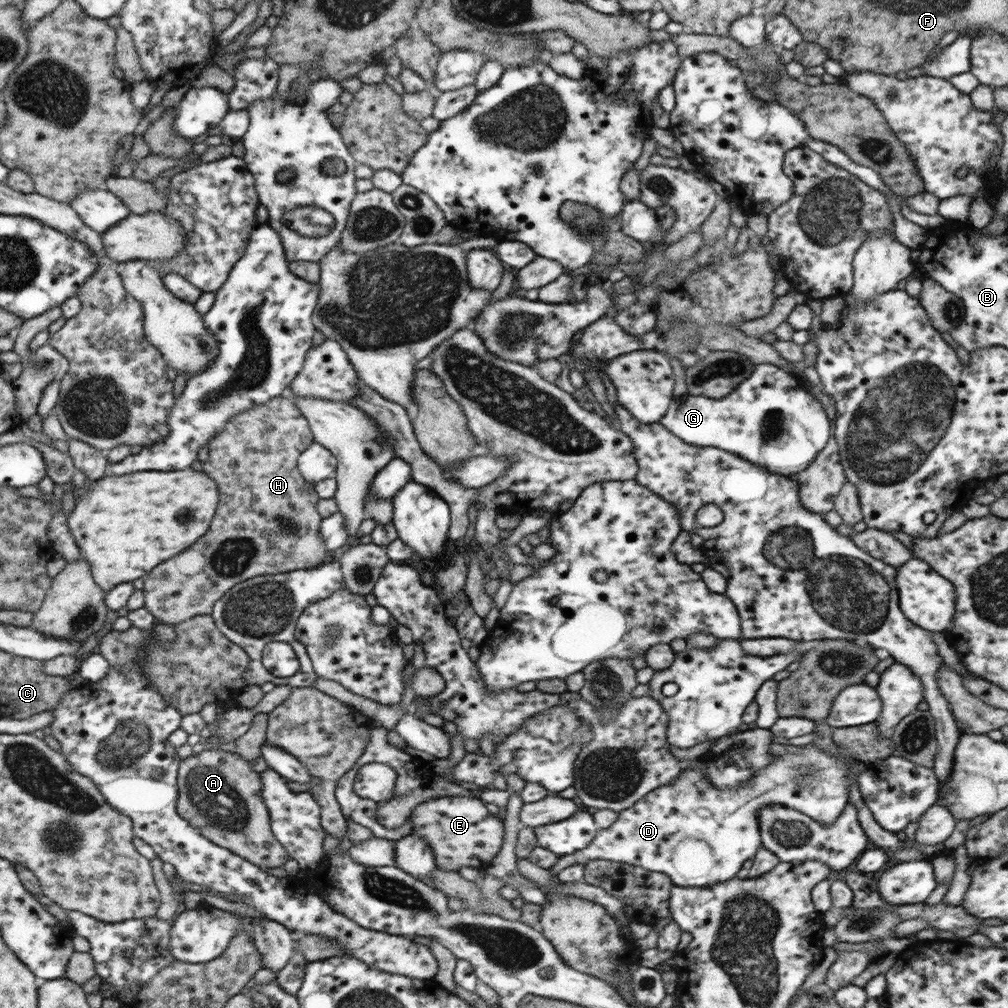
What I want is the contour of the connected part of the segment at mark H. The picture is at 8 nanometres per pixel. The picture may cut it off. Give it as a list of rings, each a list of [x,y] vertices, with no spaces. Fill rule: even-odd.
[[[280,395],[264,404],[258,404],[252,406],[250,410],[236,414],[235,417],[231,417],[229,422],[226,422],[224,430],[221,434],[214,436],[214,445],[210,448],[209,462],[204,462],[204,470],[209,470],[210,474],[214,474],[214,478],[218,478],[218,482],[222,486],[222,494],[224,500],[219,504],[218,516],[215,517],[213,524],[210,525],[210,534],[206,534],[206,538],[202,538],[202,542],[196,542],[190,550],[186,550],[184,554],[178,554],[178,562],[162,562],[162,566],[158,566],[158,570],[152,570],[150,574],[146,574],[144,577],[144,589],[143,593],[146,598],[144,608],[150,610],[150,614],[156,618],[156,621],[162,623],[171,623],[172,625],[179,624],[192,617],[198,617],[200,614],[212,615],[213,606],[233,588],[234,585],[248,580],[249,578],[260,577],[262,574],[276,574],[286,573],[292,570],[300,570],[300,568],[306,568],[306,566],[318,566],[318,562],[326,562],[326,551],[324,540],[320,536],[320,525],[323,519],[321,514],[317,511],[317,502],[319,501],[318,492],[316,492],[315,485],[308,482],[302,473],[297,468],[297,459],[300,454],[315,441],[313,440],[313,432],[308,425],[308,419],[300,413],[300,409],[294,405],[294,401],[288,395]],[[280,532],[292,532],[292,536],[288,534],[282,534]]]

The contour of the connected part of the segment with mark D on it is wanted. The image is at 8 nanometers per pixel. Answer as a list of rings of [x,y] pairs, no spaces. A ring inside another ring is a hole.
[[[813,743],[801,746],[801,752],[799,752],[798,746],[797,753],[786,752],[784,755],[776,755],[774,756],[774,760],[772,760],[772,764],[770,764],[770,766],[766,766],[764,770],[760,770],[760,772],[755,774],[755,776],[751,779],[751,786],[739,787],[736,791],[717,790],[713,785],[710,785],[705,780],[706,770],[704,770],[702,766],[698,766],[698,764],[692,764],[688,770],[681,772],[676,782],[662,786],[657,790],[652,790],[652,792],[646,794],[645,798],[638,800],[638,802],[633,804],[630,808],[621,810],[618,813],[618,818],[616,818],[616,821],[614,821],[614,823],[612,823],[609,827],[601,829],[594,837],[594,840],[590,842],[590,844],[586,846],[584,850],[559,857],[554,866],[550,866],[548,869],[550,869],[550,873],[552,873],[552,875],[557,875],[562,869],[564,869],[564,867],[568,867],[574,863],[582,863],[585,865],[591,860],[604,859],[612,862],[623,862],[645,868],[646,870],[650,870],[652,872],[666,874],[666,876],[670,877],[670,880],[672,880],[672,884],[675,884],[676,886],[706,888],[706,886],[710,887],[714,886],[714,884],[720,884],[720,882],[726,882],[726,880],[732,880],[734,876],[738,875],[738,872],[741,872],[740,870],[743,870],[742,866],[744,866],[744,862],[746,862],[746,860],[750,860],[750,858],[753,859],[756,852],[758,852],[758,848],[761,846],[761,832],[760,826],[758,826],[758,823],[760,823],[758,822],[758,813],[760,813],[760,809],[762,809],[764,805],[768,805],[768,803],[780,803],[780,805],[790,807],[791,809],[797,810],[802,814],[806,814],[806,816],[812,818],[812,820],[816,820],[818,824],[826,824],[826,826],[833,824],[834,820],[836,820],[836,818],[842,814],[842,810],[844,810],[849,800],[848,784],[845,774],[846,771],[850,769],[850,771],[854,771],[854,773],[856,773],[858,776],[860,772],[858,763],[860,760],[852,758],[852,756],[850,756],[850,754],[848,754],[844,748],[840,748],[840,746],[836,747],[838,747],[838,754],[836,754],[836,756],[830,756],[830,754],[826,754],[824,750],[816,748]]]

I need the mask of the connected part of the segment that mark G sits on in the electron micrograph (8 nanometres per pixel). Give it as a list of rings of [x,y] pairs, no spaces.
[[[774,364],[755,365],[752,374],[722,400],[688,394],[675,398],[660,423],[688,445],[719,449],[786,477],[806,470],[832,437],[832,421],[826,417],[820,401],[803,386],[798,376]]]

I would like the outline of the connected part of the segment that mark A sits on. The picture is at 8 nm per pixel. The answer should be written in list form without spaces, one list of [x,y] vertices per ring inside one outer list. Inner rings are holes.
[[[204,749],[204,752],[200,754],[195,752],[190,757],[182,759],[182,798],[178,798],[178,810],[182,810],[182,814],[186,814],[186,818],[190,818],[190,822],[194,822],[194,827],[197,827],[199,823],[208,824],[208,832],[212,832],[212,834],[206,834],[206,838],[210,839],[213,843],[217,843],[218,846],[231,850],[234,854],[249,859],[250,862],[257,863],[261,868],[281,867],[283,864],[286,864],[286,861],[289,859],[288,851],[286,851],[286,847],[274,837],[274,833],[270,828],[270,815],[266,805],[264,805],[264,801],[262,801],[262,790],[263,783],[261,773],[254,771],[253,766],[250,765],[250,761],[242,759],[242,757],[236,753],[226,752],[221,749]]]

